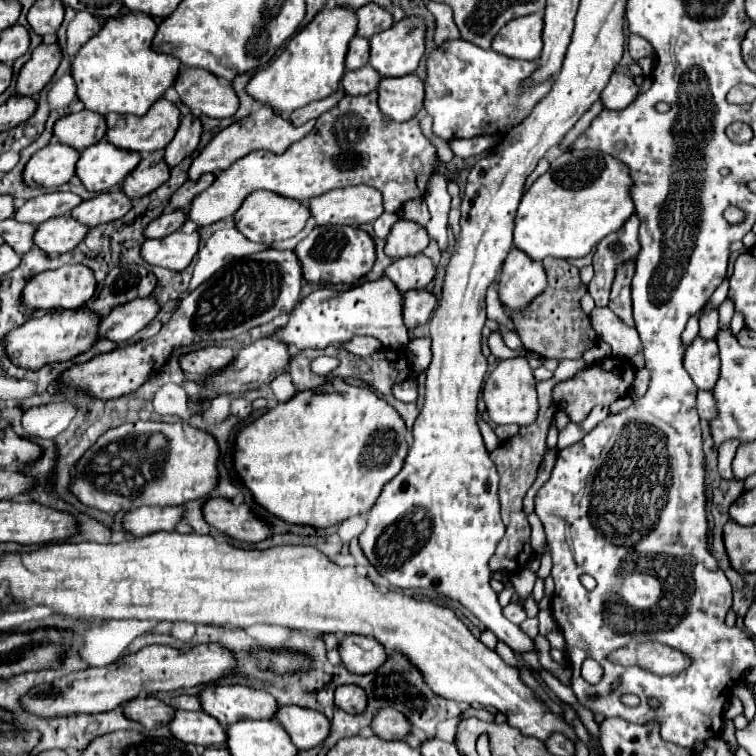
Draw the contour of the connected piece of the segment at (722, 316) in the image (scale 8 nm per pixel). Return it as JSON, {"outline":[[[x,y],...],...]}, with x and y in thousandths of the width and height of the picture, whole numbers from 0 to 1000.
{"outline":[[[962,394],[962,397],[954,402],[954,407],[951,407],[951,430],[954,433],[966,433],[970,415],[972,415],[970,402],[967,402],[967,397]]]}

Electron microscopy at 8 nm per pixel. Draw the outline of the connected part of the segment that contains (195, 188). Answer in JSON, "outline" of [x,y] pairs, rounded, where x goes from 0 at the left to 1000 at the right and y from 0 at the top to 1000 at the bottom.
{"outline":[[[269,230],[263,238],[247,238],[247,241],[229,257],[229,265],[226,265],[229,275],[247,278],[250,270],[255,267],[255,262],[258,262],[263,254],[274,251],[274,249],[284,241],[284,235],[287,235],[284,230]]]}

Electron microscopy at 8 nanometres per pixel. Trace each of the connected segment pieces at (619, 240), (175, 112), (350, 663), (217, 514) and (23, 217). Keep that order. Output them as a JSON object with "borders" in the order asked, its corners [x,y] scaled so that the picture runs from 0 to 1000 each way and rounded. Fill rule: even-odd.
{"borders":[[[[837,283],[827,294],[821,307],[813,307],[811,312],[800,312],[800,317],[795,317],[795,323],[790,325],[784,336],[787,365],[779,373],[779,389],[784,392],[787,405],[806,402],[806,386],[816,365],[816,354],[824,352],[827,347],[843,344],[843,336],[848,331],[843,317],[843,302],[845,302],[845,291]]],[[[213,130],[208,132],[192,153],[179,153],[179,151],[144,151],[142,156],[142,185],[163,198],[181,198],[181,201],[202,201],[202,198],[216,198],[231,180],[237,169],[237,143]]],[[[456,841],[448,852],[448,865],[451,878],[464,892],[488,892],[499,886],[512,870],[504,852],[485,841]]],[[[276,659],[269,669],[269,683],[282,698],[311,714],[345,717],[358,709],[358,698],[324,664],[311,669],[300,659]]],[[[62,254],[44,265],[36,265],[20,280],[20,288],[25,294],[38,294],[38,296],[52,299],[52,296],[62,294],[65,288],[94,283],[94,278],[99,272],[104,272],[107,267],[110,267],[110,262],[97,254]]]]}

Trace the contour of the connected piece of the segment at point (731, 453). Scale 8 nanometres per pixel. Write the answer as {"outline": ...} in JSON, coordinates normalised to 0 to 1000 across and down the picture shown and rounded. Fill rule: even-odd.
{"outline":[[[962,582],[951,590],[951,627],[954,632],[964,635],[970,632],[970,624],[967,624],[967,611],[972,606],[972,595],[978,590],[978,582]]]}

